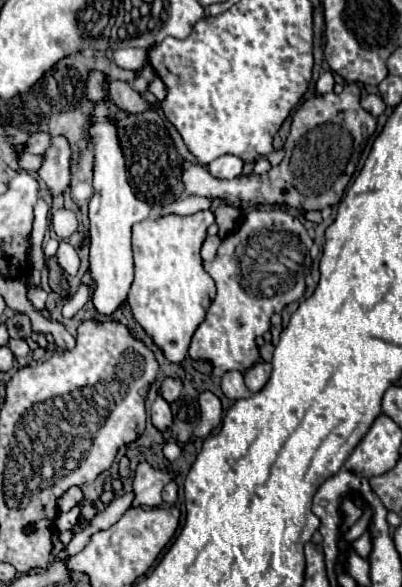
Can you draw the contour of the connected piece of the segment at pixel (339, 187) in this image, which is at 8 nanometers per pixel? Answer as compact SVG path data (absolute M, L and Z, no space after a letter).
M345 85L341 93L327 93L323 97L309 97L293 115L291 131L285 141L285 157L277 167L263 175L239 175L231 181L211 177L207 167L199 163L181 163L181 181L187 195L221 199L239 209L259 205L285 203L299 211L325 209L341 201L349 185L367 139L377 129L377 119L367 113L359 103L359 87Z

